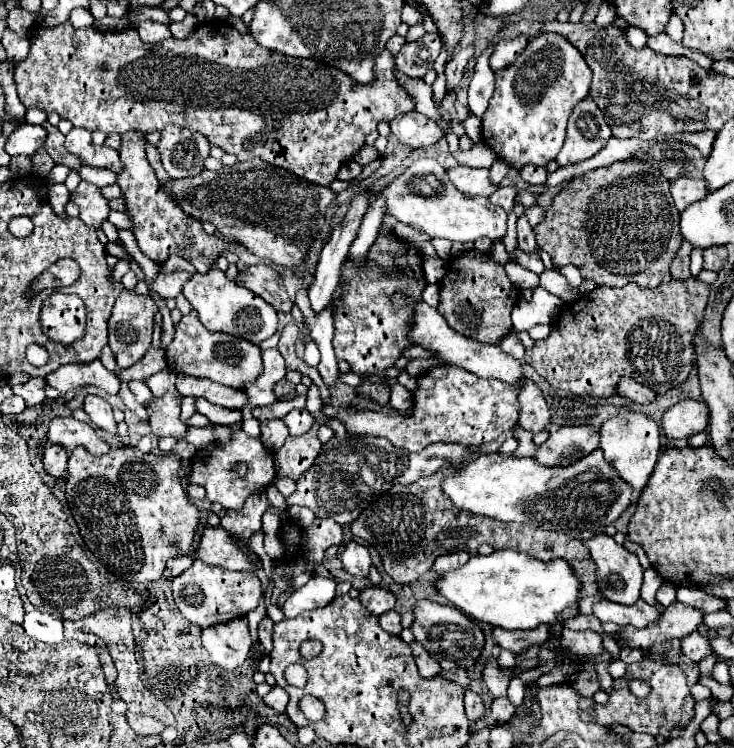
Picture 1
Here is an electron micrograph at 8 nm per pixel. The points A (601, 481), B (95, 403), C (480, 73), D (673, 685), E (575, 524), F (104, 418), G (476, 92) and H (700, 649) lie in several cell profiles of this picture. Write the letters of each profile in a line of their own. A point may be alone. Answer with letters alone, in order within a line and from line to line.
A E
B F
C G
D
H

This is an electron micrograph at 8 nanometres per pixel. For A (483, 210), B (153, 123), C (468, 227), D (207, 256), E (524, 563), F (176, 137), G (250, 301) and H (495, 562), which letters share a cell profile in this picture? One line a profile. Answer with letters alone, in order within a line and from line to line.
A C
B
D
E H
F
G

